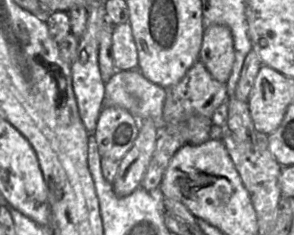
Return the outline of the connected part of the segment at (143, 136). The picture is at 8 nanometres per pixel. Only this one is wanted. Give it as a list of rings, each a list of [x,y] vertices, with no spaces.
[[[151,118],[139,120],[139,134],[134,145],[119,162],[113,182],[116,196],[126,197],[141,186],[157,146],[160,130]]]

